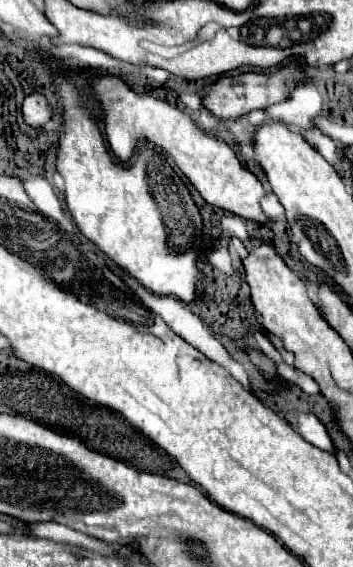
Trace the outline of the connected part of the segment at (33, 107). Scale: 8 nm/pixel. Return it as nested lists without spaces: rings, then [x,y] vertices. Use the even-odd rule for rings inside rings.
[[[32,93],[32,95],[26,95],[24,105],[22,105],[22,113],[24,113],[24,121],[28,125],[42,127],[44,121],[50,121],[52,107],[50,107],[50,103],[46,101],[44,95]]]

